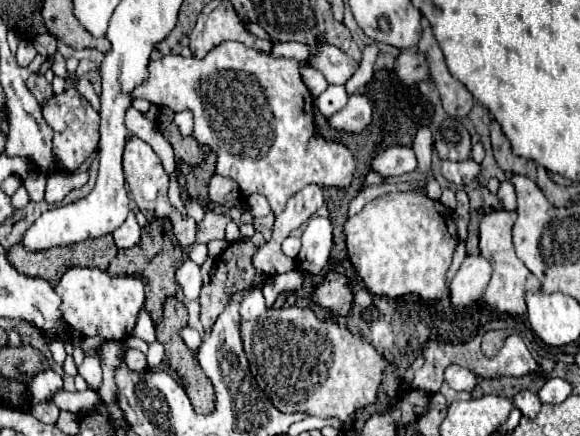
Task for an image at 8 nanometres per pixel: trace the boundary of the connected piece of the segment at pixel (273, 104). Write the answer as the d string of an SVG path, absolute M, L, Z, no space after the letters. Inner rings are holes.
M227 40L215 46L205 58L163 56L161 60L153 60L149 66L149 80L135 88L135 98L145 98L157 106L169 106L173 112L191 110L195 114L197 142L207 144L217 154L217 174L233 178L245 196L251 196L253 192L263 194L269 200L273 214L279 214L287 204L287 198L307 184L315 182L323 188L347 188L357 170L357 160L347 146L317 134L313 96L301 80L299 62L295 58L275 58L273 54ZM207 78L209 88L201 88Z

